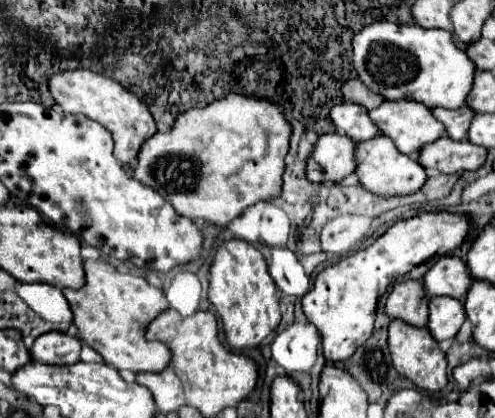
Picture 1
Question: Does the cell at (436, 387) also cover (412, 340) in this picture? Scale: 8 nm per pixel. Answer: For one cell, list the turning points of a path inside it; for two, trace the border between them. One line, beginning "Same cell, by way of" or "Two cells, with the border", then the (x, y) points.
Same cell, by way of (415, 379)

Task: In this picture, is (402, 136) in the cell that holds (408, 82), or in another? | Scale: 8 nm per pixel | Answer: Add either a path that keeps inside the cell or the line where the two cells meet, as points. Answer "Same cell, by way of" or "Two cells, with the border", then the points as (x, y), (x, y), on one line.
Two cells, with the border (385, 100), (399, 101), (400, 99), (411, 99), (412, 101), (423, 103), (424, 105), (426, 105), (426, 107), (428, 107), (428, 109), (431, 110)

